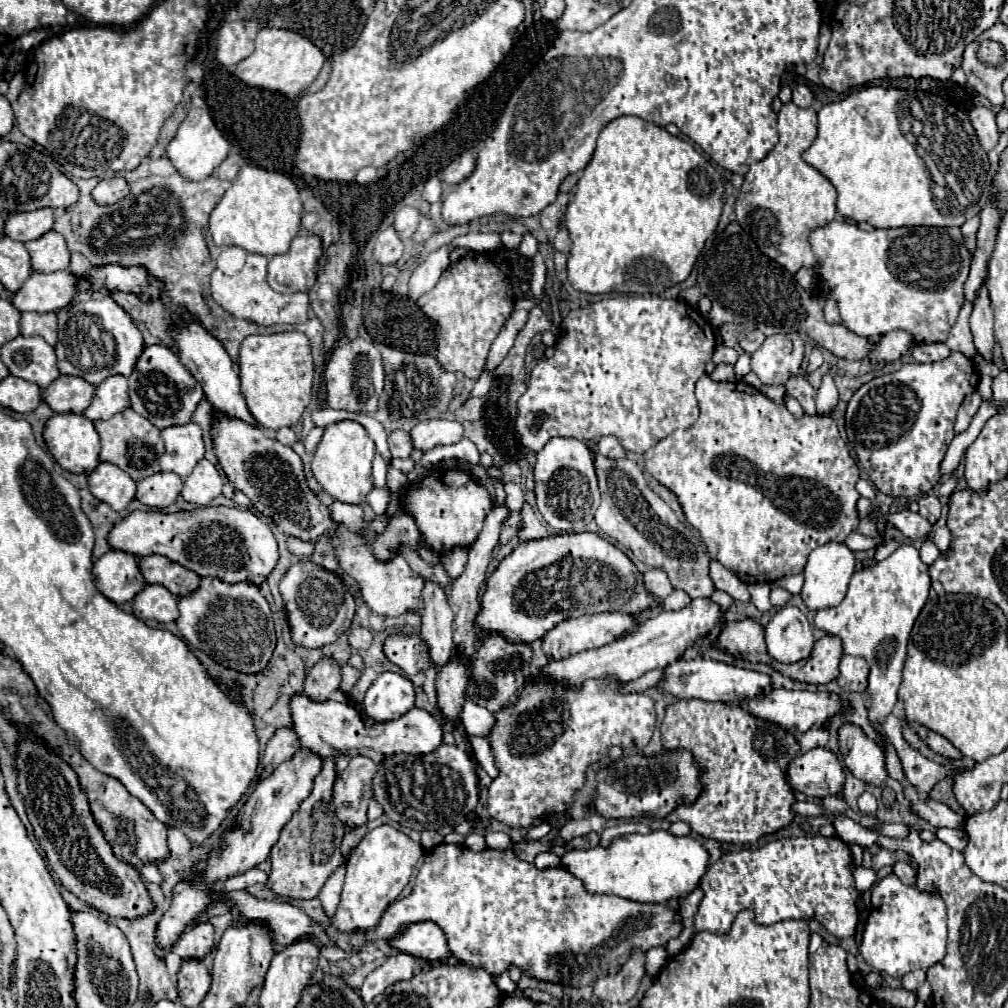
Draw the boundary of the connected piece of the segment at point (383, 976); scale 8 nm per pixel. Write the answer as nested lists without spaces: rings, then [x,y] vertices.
[[[389,956],[379,968],[375,968],[363,982],[359,994],[363,1002],[373,1000],[377,994],[381,994],[387,986],[409,980],[413,976],[413,956]]]

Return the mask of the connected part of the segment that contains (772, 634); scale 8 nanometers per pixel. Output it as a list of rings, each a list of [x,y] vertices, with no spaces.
[[[783,606],[765,626],[765,642],[777,662],[797,662],[809,656],[815,638],[805,614],[797,606]]]

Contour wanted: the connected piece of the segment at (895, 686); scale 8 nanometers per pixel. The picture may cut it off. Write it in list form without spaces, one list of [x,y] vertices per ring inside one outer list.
[[[901,544],[885,560],[875,562],[873,566],[863,566],[859,572],[855,572],[849,582],[847,596],[839,606],[821,608],[815,614],[815,628],[839,636],[845,654],[861,656],[867,660],[867,696],[871,700],[867,716],[875,730],[879,730],[897,702],[901,670],[907,658],[907,640],[921,608],[927,602],[929,588],[931,578],[927,564],[919,558],[919,550],[911,544]]]

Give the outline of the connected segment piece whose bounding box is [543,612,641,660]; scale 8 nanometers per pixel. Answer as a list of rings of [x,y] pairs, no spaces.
[[[605,612],[605,614],[591,614],[591,616],[581,616],[581,618],[567,618],[545,634],[543,652],[547,654],[549,660],[559,660],[559,658],[565,658],[565,656],[571,656],[577,652],[585,652],[589,648],[601,648],[601,646],[617,640],[617,636],[631,632],[637,622],[641,622],[641,618],[633,618],[633,616],[627,616],[621,612]]]

